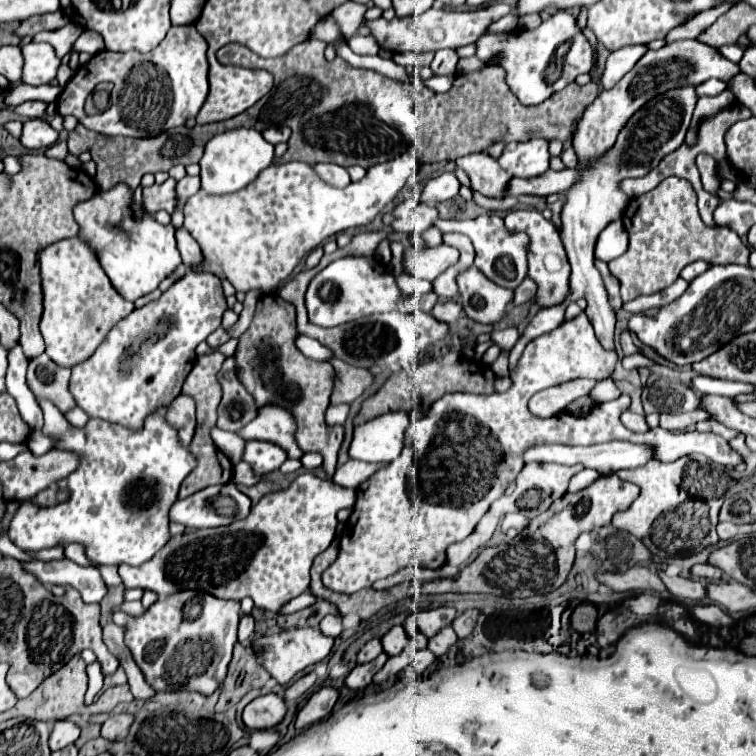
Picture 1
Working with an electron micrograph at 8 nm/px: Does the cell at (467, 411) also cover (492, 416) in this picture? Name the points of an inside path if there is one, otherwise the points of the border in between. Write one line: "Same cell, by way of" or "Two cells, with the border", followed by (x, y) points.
Same cell, by way of (479, 411)

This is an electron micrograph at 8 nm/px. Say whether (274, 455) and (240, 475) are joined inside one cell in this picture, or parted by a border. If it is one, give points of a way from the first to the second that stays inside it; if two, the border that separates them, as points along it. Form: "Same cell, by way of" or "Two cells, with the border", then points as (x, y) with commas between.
Two cells, with the border (243, 459), (246, 461), (246, 464), (250, 465), (250, 468), (252, 468), (252, 470), (256, 474), (261, 474), (264, 476)

